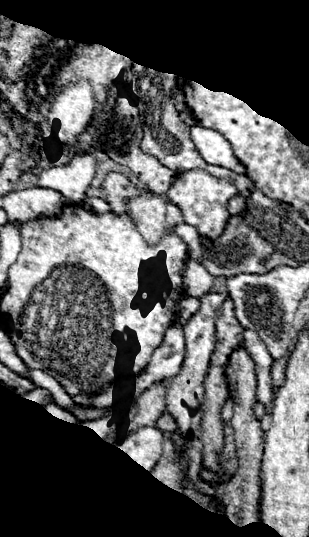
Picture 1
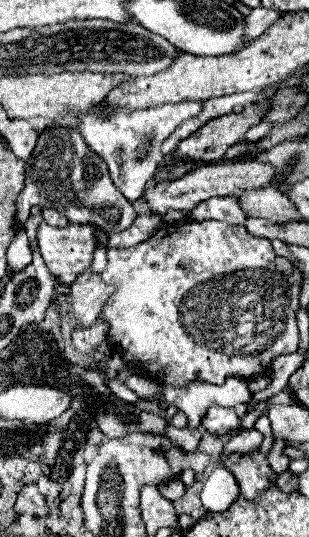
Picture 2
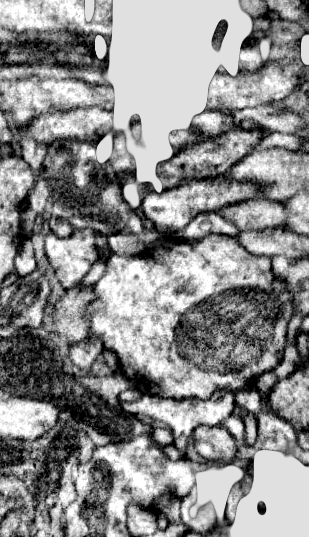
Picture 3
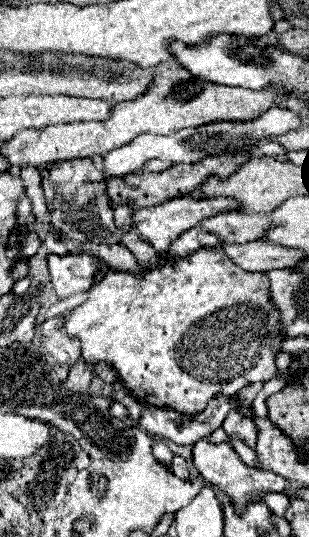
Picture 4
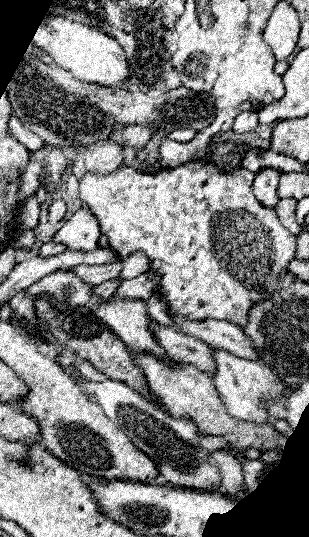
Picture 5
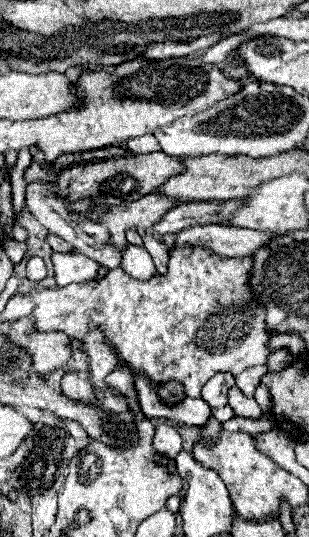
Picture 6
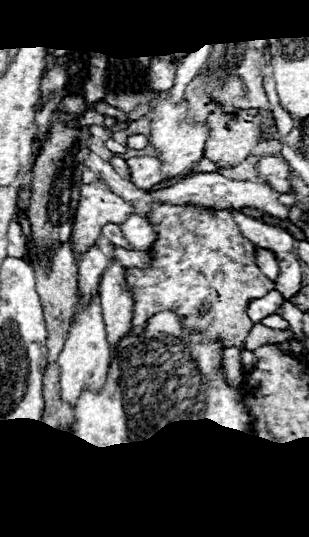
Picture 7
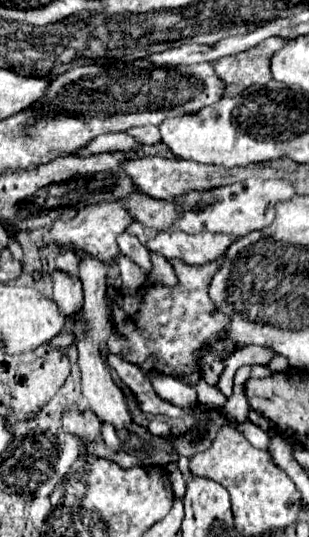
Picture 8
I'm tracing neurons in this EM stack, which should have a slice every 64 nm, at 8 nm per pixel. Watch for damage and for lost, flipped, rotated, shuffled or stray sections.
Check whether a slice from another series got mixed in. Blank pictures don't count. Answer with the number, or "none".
none

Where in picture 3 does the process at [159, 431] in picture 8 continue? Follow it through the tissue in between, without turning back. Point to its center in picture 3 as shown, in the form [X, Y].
[163, 437]

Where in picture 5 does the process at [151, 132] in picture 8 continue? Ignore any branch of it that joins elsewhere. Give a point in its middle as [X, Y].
[88, 372]

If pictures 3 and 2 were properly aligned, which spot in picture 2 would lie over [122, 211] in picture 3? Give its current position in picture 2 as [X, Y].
[117, 208]

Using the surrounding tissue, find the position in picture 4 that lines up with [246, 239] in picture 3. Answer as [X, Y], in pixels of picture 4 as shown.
[244, 252]

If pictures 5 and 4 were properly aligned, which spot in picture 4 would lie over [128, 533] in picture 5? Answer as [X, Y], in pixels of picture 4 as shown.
[256, 37]

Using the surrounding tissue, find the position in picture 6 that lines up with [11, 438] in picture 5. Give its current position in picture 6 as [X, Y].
[103, 54]

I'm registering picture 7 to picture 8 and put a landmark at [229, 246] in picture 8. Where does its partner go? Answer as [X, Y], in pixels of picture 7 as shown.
[118, 326]

